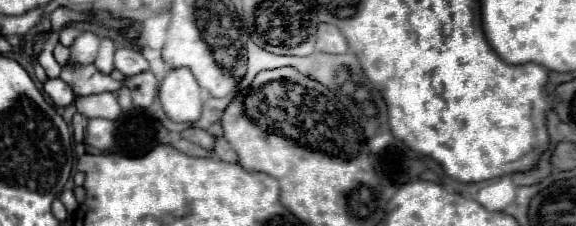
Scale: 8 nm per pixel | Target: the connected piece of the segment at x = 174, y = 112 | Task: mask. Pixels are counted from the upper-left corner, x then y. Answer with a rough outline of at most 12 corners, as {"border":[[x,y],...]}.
{"border":[[187,68],[171,70],[159,88],[173,122],[201,116],[203,90]]}

